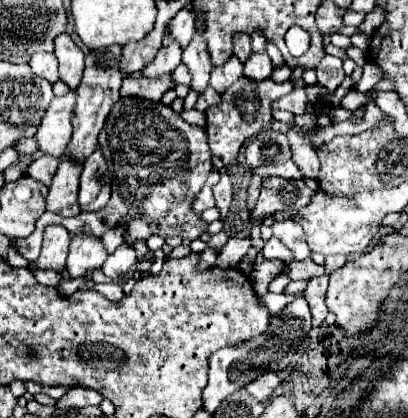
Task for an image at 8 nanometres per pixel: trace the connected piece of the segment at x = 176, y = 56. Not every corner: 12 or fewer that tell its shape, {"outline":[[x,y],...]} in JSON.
{"outline":[[170,39],[160,47],[152,63],[144,67],[144,77],[172,73],[182,61],[182,47]]}

